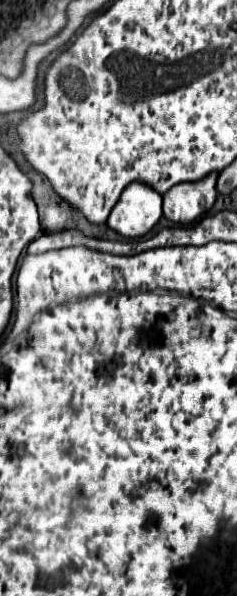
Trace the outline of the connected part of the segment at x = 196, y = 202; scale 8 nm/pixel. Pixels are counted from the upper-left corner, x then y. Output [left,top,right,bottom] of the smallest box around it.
[163,175,217,225]

